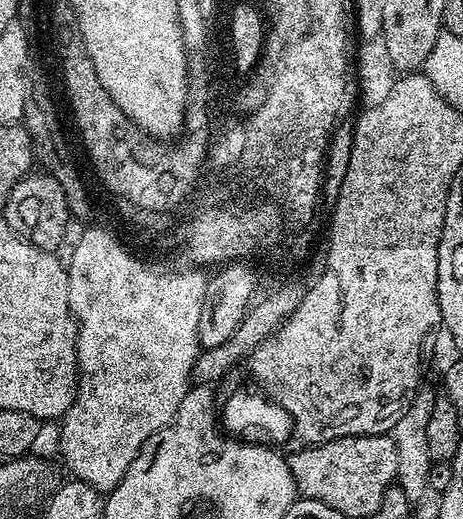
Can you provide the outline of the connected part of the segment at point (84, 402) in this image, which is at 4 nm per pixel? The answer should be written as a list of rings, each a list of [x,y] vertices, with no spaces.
[[[94,231],[86,235],[79,243],[78,252],[74,255],[73,271],[68,273],[68,301],[70,312],[78,322],[78,392],[72,401],[72,405],[66,410],[60,420],[60,445],[58,455],[66,462],[66,467],[71,471],[73,478],[79,483],[92,485],[99,493],[109,493],[128,473],[128,465],[132,465],[134,458],[140,453],[144,441],[152,437],[160,429],[164,429],[176,417],[180,409],[180,401],[183,387],[186,384],[186,371],[189,371],[190,363],[196,361],[200,348],[198,346],[198,308],[199,303],[206,296],[207,280],[201,280],[195,275],[155,275],[140,267],[138,263],[127,258],[118,244],[110,239],[109,235]]]

